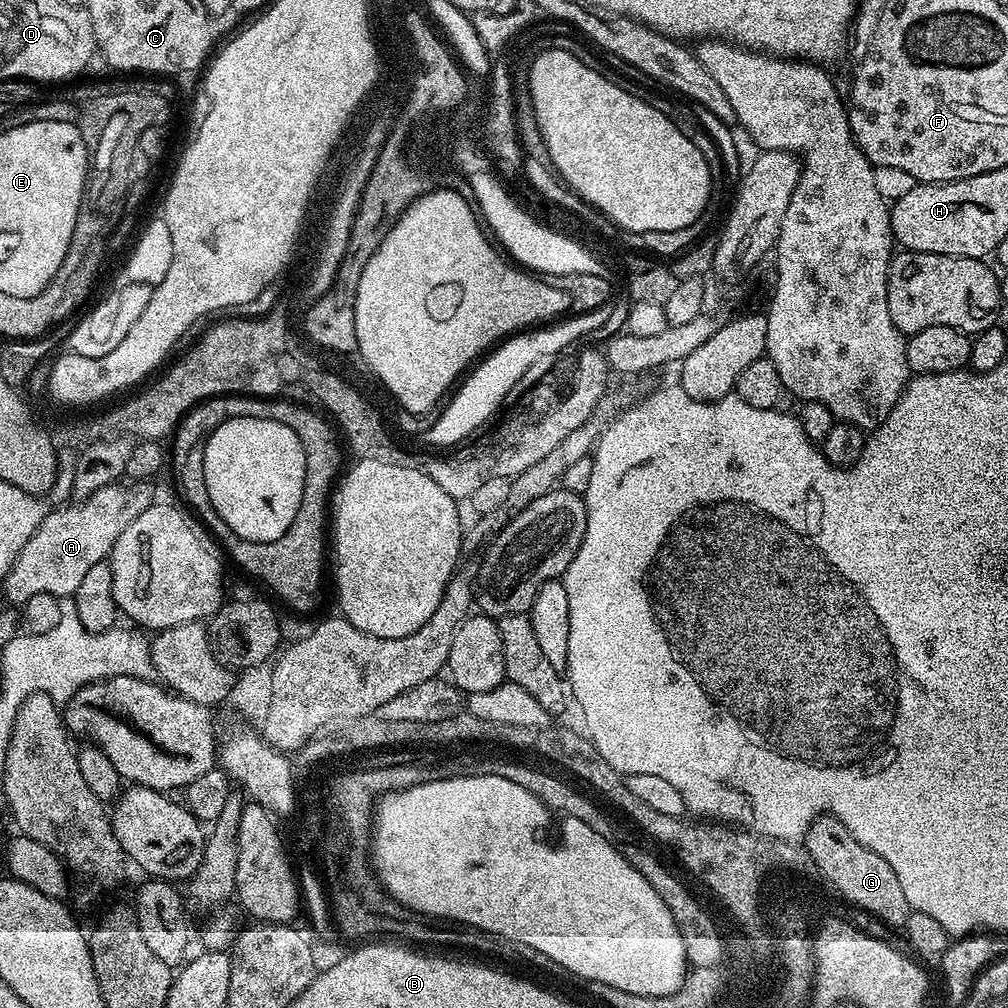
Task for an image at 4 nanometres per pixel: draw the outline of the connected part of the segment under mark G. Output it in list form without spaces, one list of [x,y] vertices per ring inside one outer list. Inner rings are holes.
[[[821,818],[809,828],[804,835],[803,845],[816,864],[816,872],[824,875],[824,880],[845,900],[864,912],[869,912],[876,920],[896,930],[903,929],[911,914],[912,907],[906,902],[906,890],[902,890],[902,882],[898,882],[898,874],[890,867],[890,862],[874,850],[862,846],[835,818]]]

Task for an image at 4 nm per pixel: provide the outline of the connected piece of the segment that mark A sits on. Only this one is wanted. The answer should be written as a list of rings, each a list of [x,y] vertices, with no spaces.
[[[115,482],[94,490],[79,502],[56,506],[30,534],[30,542],[22,546],[14,566],[2,578],[4,596],[9,605],[23,606],[34,594],[75,597],[82,577],[98,562],[108,560],[122,530],[154,503],[151,483]]]

